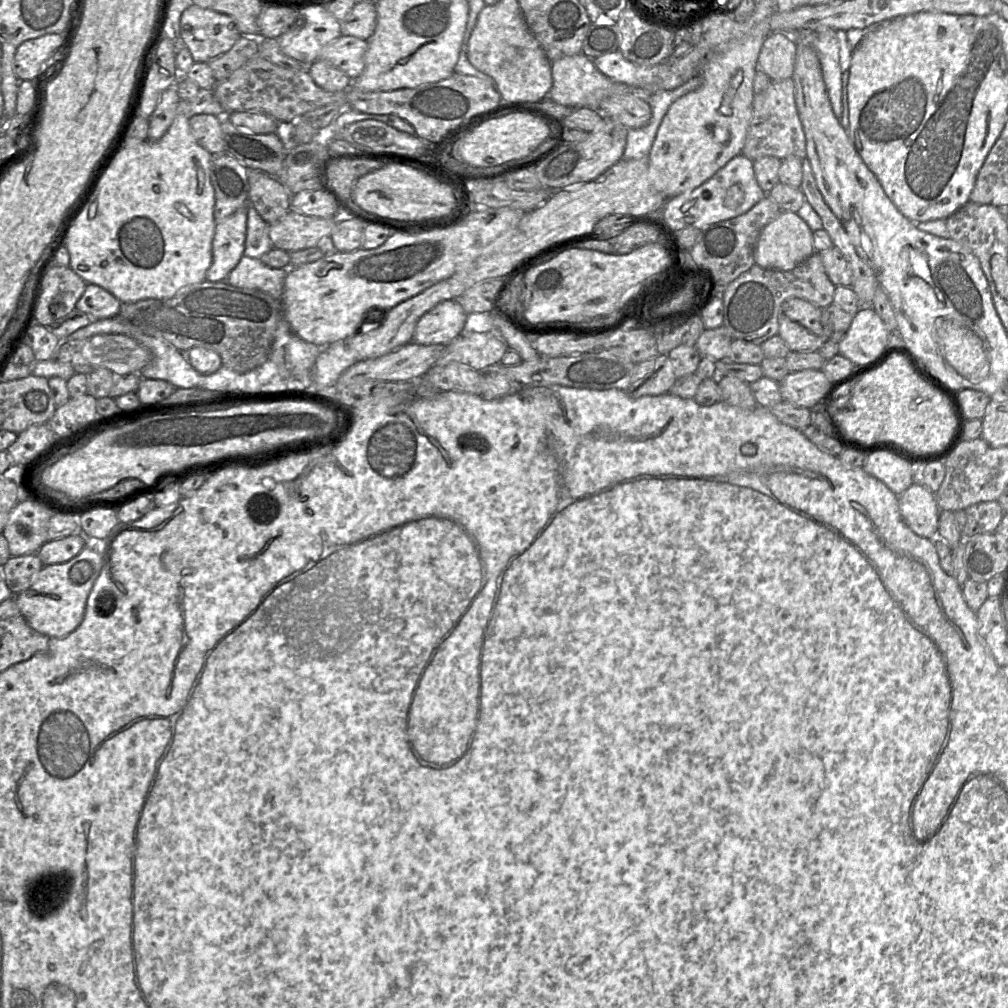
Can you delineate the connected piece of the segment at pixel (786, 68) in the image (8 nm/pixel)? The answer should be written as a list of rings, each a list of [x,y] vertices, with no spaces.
[[[786,33],[769,34],[762,45],[758,65],[771,81],[792,78],[796,60],[797,43]]]

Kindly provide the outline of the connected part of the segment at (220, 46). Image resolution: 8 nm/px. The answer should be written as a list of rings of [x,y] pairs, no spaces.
[[[192,4],[180,19],[180,37],[194,62],[208,62],[229,51],[241,34],[228,15]]]

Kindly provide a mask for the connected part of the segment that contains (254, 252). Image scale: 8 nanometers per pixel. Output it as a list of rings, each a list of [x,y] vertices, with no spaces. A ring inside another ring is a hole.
[[[248,203],[247,231],[244,255],[252,258],[261,258],[273,248],[269,237],[270,224],[267,223],[259,212]]]

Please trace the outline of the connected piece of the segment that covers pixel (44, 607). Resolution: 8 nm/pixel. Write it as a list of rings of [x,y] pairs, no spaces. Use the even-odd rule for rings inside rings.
[[[89,547],[67,562],[43,565],[29,587],[14,595],[28,624],[49,638],[62,638],[74,631],[83,620],[88,596],[102,566],[101,551]]]

